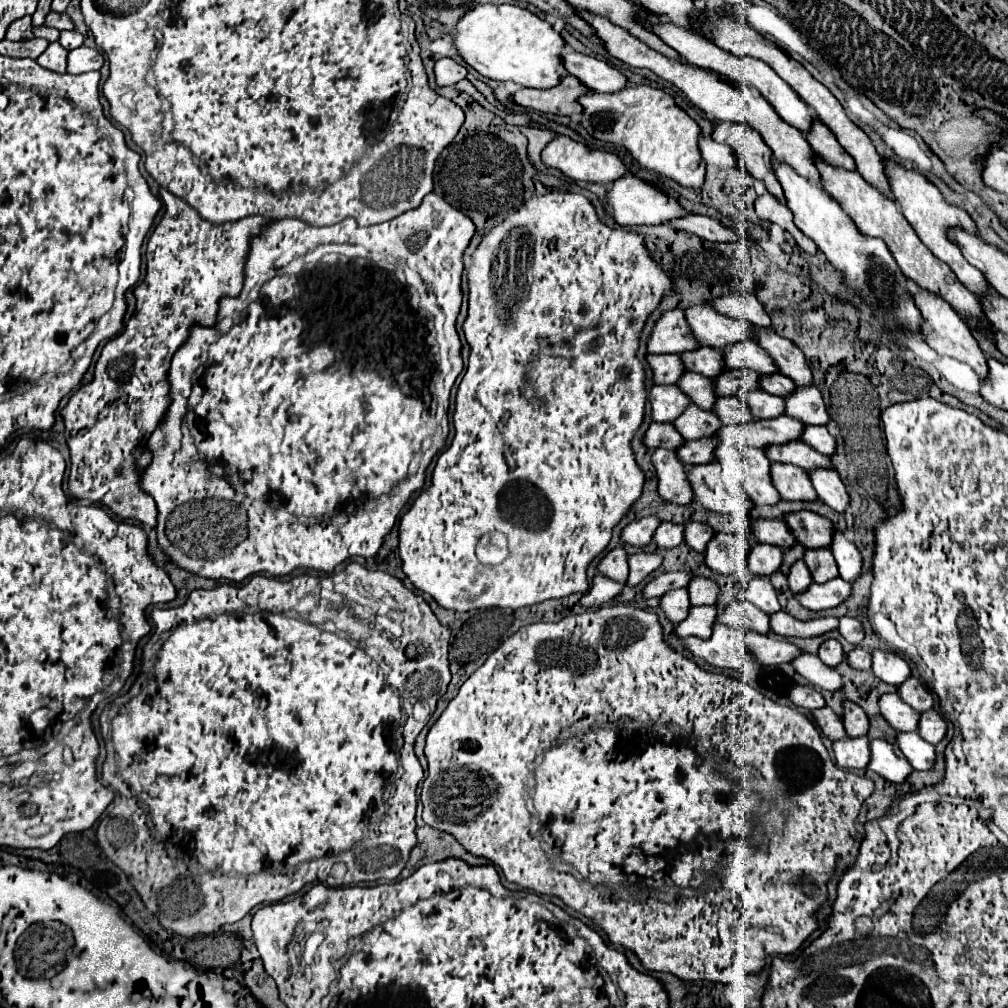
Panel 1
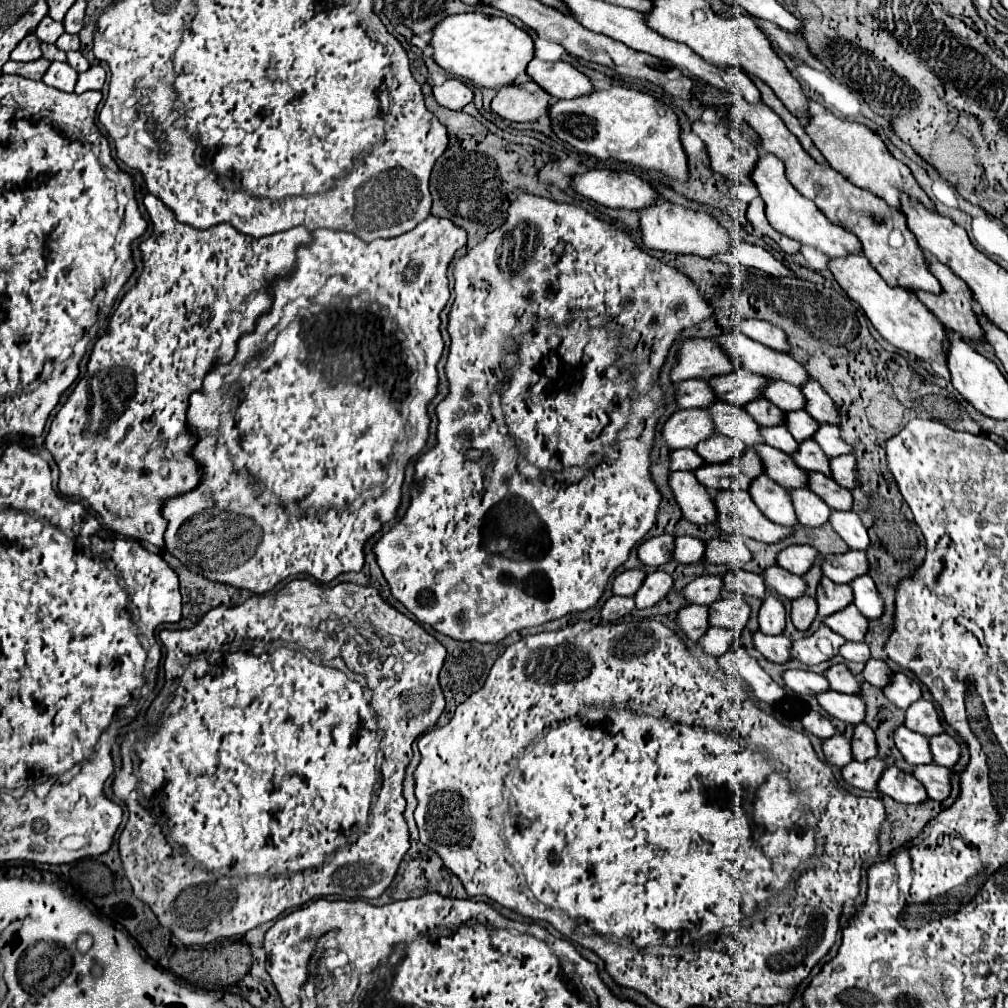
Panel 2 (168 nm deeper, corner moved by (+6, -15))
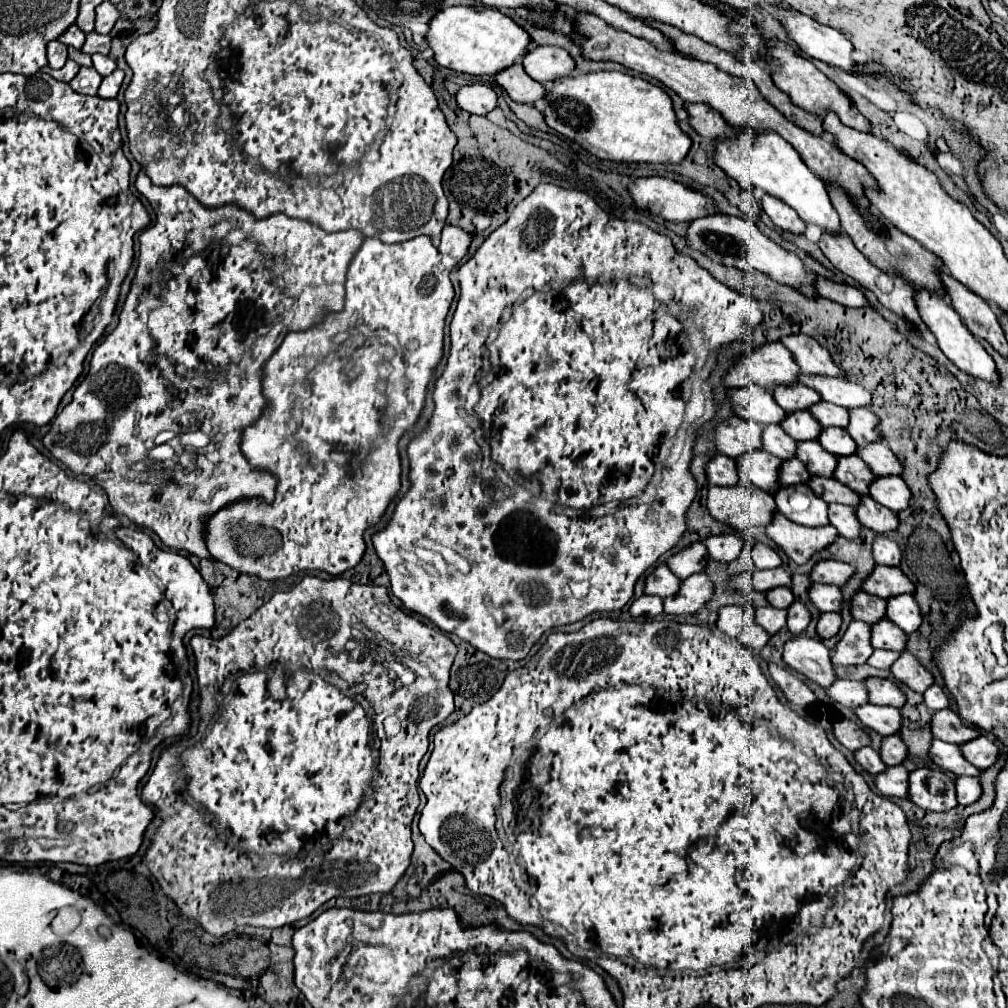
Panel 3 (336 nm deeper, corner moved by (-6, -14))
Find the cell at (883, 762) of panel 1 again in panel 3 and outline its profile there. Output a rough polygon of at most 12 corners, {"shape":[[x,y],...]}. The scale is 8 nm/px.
{"shape":[[910,772],[910,800],[924,810],[958,806],[956,776]]}

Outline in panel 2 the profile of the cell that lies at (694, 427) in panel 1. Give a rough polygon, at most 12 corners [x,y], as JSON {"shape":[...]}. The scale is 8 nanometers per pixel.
{"shape":[[714,433],[694,449],[708,463],[726,463],[744,451],[744,443]]}

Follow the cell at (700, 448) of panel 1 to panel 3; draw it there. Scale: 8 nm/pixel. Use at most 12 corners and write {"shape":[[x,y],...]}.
{"shape":[[790,458],[780,468],[782,486],[808,484],[812,474]]}

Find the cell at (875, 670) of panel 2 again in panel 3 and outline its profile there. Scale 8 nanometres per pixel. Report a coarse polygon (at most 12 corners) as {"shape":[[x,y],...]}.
{"shape":[[904,652],[892,674],[924,694],[934,676],[914,654]]}

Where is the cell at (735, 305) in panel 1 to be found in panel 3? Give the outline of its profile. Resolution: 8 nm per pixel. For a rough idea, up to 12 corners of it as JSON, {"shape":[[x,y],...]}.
{"shape":[[806,334],[786,336],[804,374],[842,378],[826,348]]}

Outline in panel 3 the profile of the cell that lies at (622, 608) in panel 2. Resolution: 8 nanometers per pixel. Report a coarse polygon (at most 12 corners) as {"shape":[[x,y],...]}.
{"shape":[[644,594],[630,606],[634,618],[664,612],[664,598]]}

